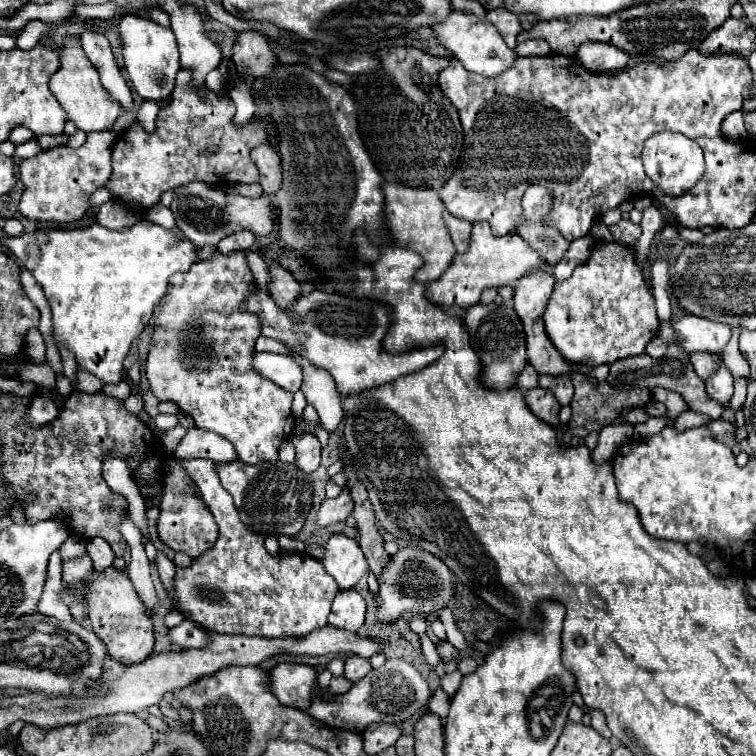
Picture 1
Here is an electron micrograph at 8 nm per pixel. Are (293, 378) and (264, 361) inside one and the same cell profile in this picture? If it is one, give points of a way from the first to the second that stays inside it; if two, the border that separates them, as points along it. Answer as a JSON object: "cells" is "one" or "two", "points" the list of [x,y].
{"cells":"one","points":[[279,363]]}

